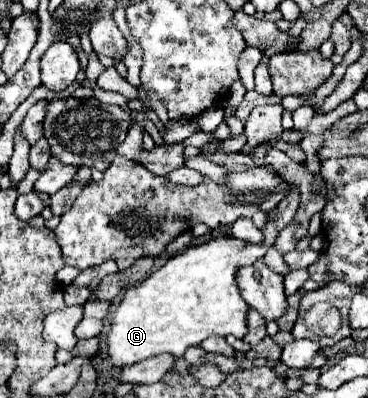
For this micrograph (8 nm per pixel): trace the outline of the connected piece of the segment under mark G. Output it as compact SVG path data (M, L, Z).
M292 185L290 193L278 203L278 211L280 217L274 221L268 221L264 231L264 243L262 245L244 245L242 241L234 239L234 237L220 237L214 239L210 243L198 245L198 247L190 247L184 253L172 257L164 267L160 267L158 271L154 271L150 277L144 279L138 285L132 285L126 289L122 303L118 305L114 319L110 323L110 331L108 331L108 359L112 361L112 365L124 367L124 365L132 365L138 361L144 361L148 357L160 355L160 353L170 353L172 357L180 359L184 357L184 351L188 347L200 345L204 339L216 335L216 337L228 337L234 335L236 339L242 339L246 335L246 311L248 305L242 299L238 287L236 287L236 271L242 265L250 265L256 259L264 257L264 253L268 251L268 247L274 245L278 233L282 231L282 227L286 223L292 221L292 217L296 215L300 205L300 195L298 195L298 187Z

